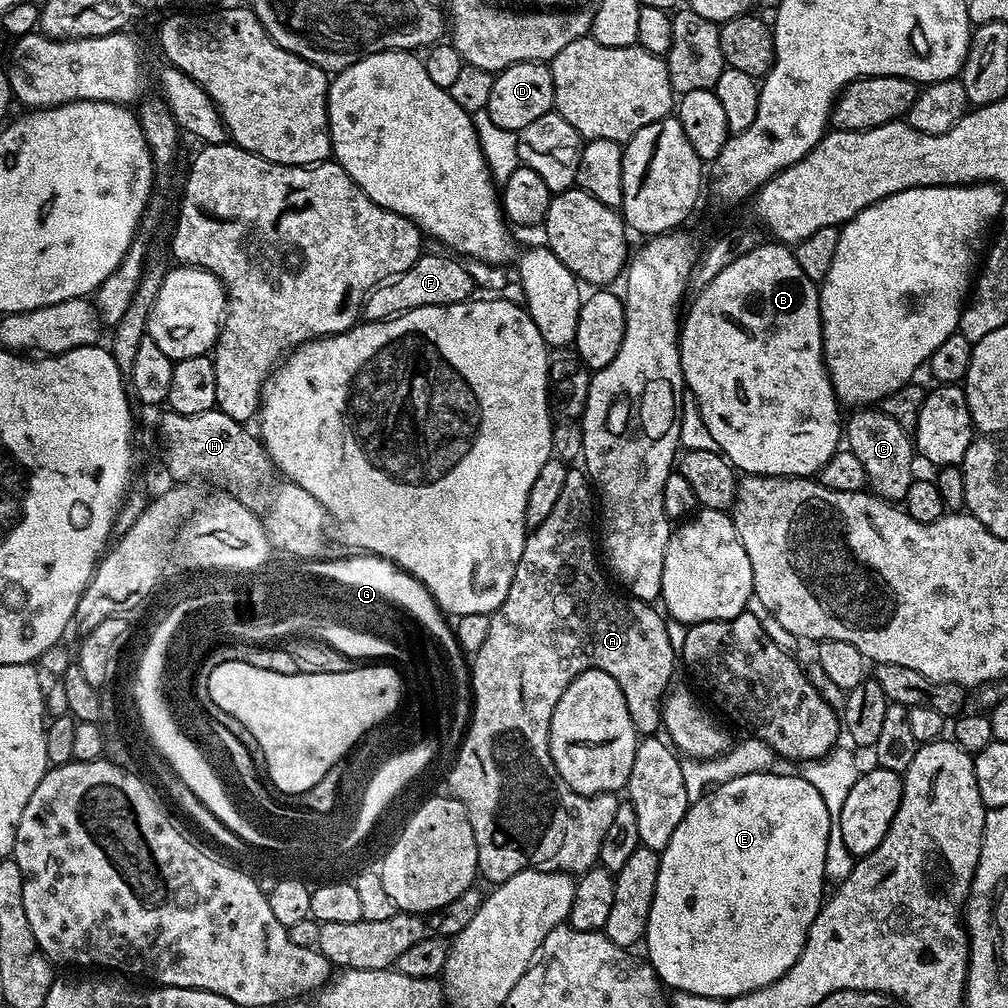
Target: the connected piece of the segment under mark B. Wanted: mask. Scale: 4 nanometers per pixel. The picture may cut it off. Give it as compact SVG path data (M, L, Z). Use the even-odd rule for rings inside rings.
M779 242L772 244L757 243L746 254L734 258L714 282L699 289L692 306L687 307L680 326L680 365L684 375L687 391L696 399L698 410L702 414L702 422L706 422L706 430L714 438L717 449L725 460L744 476L790 476L793 478L812 478L827 466L832 455L842 444L842 405L836 399L832 389L832 378L824 364L824 339L822 338L822 322L820 321L820 289L817 281L806 278L802 266L798 266L795 251Z

